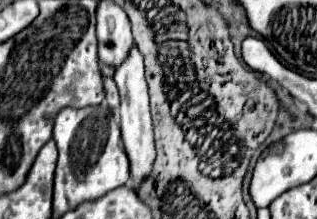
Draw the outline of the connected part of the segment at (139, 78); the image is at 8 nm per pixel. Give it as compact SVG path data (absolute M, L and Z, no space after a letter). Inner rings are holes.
M135 47L131 49L131 55L123 61L123 67L115 71L115 83L121 97L119 119L121 119L123 147L127 151L127 157L131 157L131 177L133 177L133 187L137 189L139 183L145 179L145 175L149 175L151 171L151 163L155 161L155 147L153 147L153 125L149 115L149 95L143 75L143 57Z

